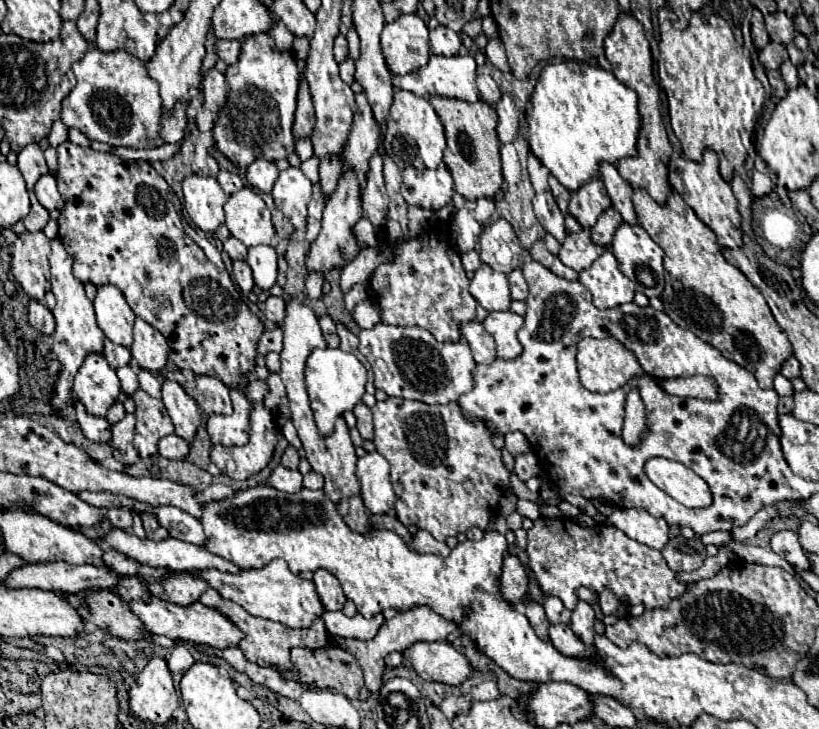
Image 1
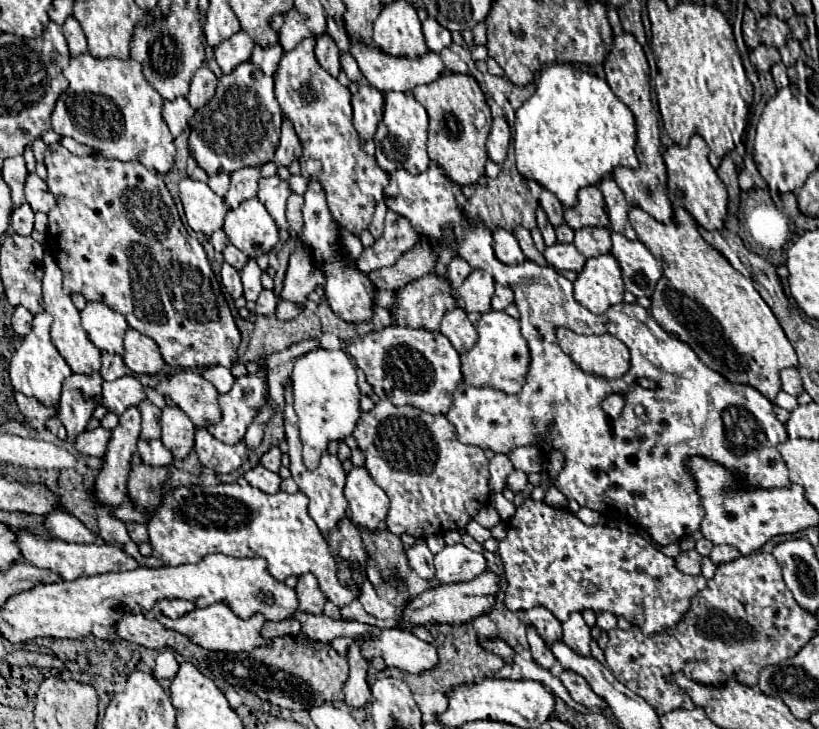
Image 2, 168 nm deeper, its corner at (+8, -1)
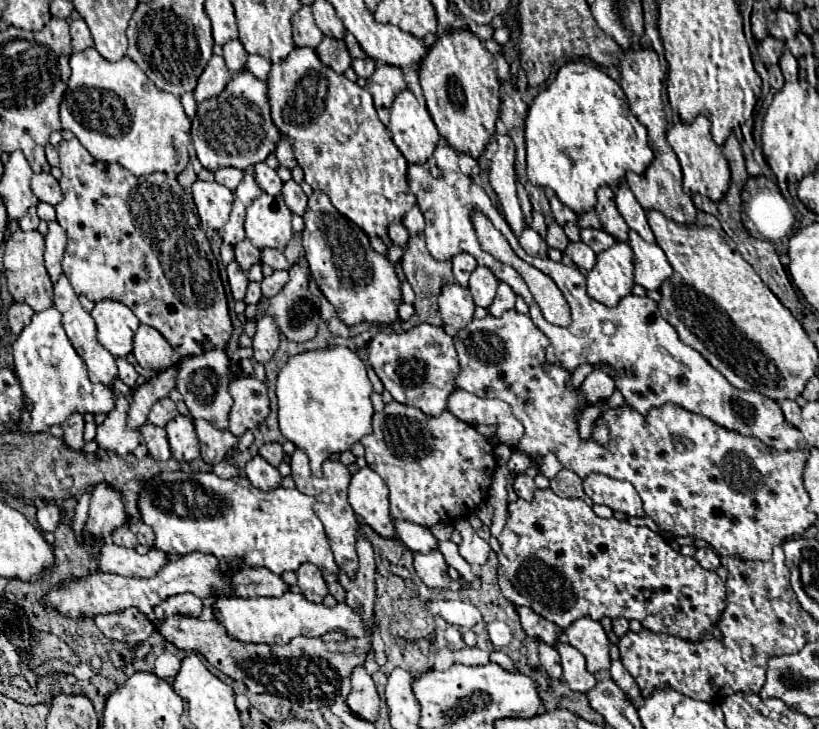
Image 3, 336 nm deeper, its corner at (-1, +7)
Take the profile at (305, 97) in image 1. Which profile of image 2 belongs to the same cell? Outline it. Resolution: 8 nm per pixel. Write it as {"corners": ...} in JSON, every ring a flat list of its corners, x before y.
{"corners":[[283,120,283,128,281,128,281,144,275,150,275,158,273,162,277,166,289,166,293,160,297,160,301,156,301,144,299,138,295,136,295,130,291,128,291,124,287,124,287,120]]}

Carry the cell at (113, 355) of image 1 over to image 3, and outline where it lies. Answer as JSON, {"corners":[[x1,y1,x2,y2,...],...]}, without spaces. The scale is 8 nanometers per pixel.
{"corners":[[116,358,116,364,118,364,118,378,126,384,126,386,130,386,130,388,134,388,138,382,138,372,134,370,134,366,128,362,128,358]]}

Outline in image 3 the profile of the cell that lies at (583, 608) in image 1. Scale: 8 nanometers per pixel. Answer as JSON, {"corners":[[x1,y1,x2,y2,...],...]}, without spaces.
{"corners":[[584,616,576,622,572,622,566,630,564,630,568,642,580,650,586,658,588,670,592,674,600,672,600,670,608,670,610,668,610,654,608,654,608,636,604,632,604,628,600,626,600,622,592,620,590,616]]}

